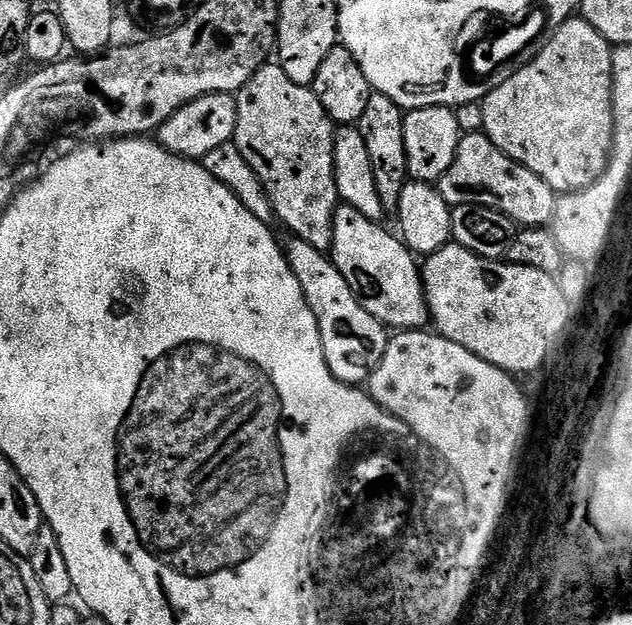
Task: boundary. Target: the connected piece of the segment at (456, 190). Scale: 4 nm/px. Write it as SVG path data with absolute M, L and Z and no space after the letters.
M485 132L463 134L458 142L458 155L452 160L452 168L444 172L436 185L452 208L460 204L480 204L496 208L522 228L549 227L553 223L554 209L559 199L556 191L544 184L544 180L540 180L536 172L524 168L516 160L500 152Z

